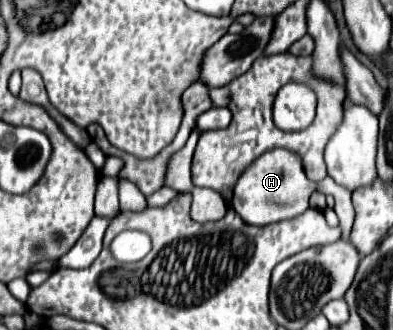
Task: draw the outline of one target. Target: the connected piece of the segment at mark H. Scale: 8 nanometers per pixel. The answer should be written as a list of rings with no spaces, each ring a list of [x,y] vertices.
[[[272,148],[264,152],[258,160],[254,160],[240,174],[240,178],[234,184],[232,208],[246,224],[266,226],[266,224],[274,224],[306,212],[310,208],[308,198],[318,188],[320,188],[320,182],[310,182],[306,178],[302,160],[298,154],[286,148]]]

